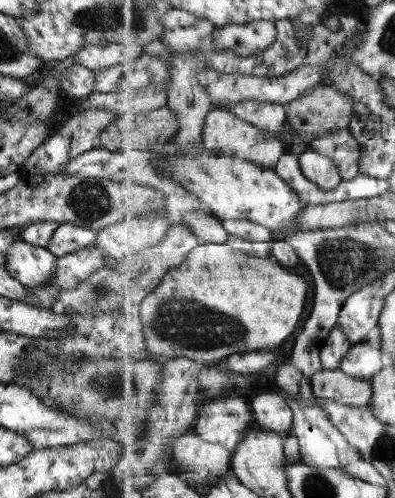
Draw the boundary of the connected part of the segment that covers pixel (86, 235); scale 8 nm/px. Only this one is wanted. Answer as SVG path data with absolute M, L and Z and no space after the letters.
M70 223L58 224L53 230L46 247L56 258L73 254L75 250L85 250L87 246L96 244L97 232L81 226L73 226Z

